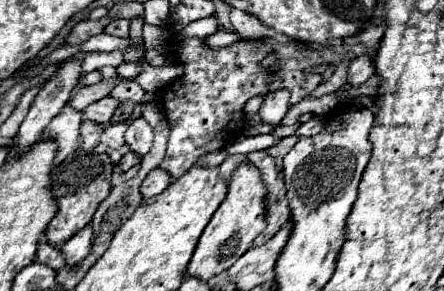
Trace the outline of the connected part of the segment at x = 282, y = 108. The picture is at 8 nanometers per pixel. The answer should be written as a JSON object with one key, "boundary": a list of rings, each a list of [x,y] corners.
{"boundary":[[[287,89],[271,91],[269,95],[265,95],[265,103],[259,109],[263,123],[277,125],[285,117],[285,113],[289,111],[289,97],[291,97],[291,93]]]}

